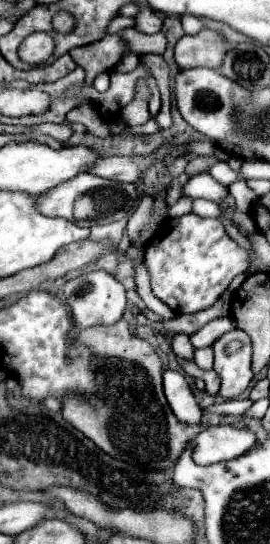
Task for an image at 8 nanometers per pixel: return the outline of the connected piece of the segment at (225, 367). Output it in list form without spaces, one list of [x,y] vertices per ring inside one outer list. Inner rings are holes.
[[[230,331],[224,333],[222,337],[218,337],[212,343],[214,349],[214,371],[222,377],[222,387],[220,387],[220,395],[222,397],[236,397],[240,395],[248,385],[250,379],[254,377],[252,373],[252,343],[250,337],[244,331]],[[230,341],[242,341],[242,351],[234,353],[234,355],[226,355],[224,347]]]

